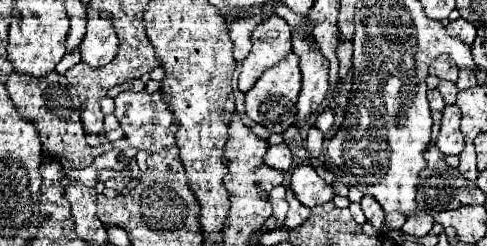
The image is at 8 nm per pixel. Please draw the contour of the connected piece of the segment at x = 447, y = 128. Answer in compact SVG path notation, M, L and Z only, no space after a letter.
M448 105L444 109L444 117L442 117L442 127L440 127L440 135L436 139L438 149L444 155L458 155L464 149L464 139L460 133L460 111L456 105Z

